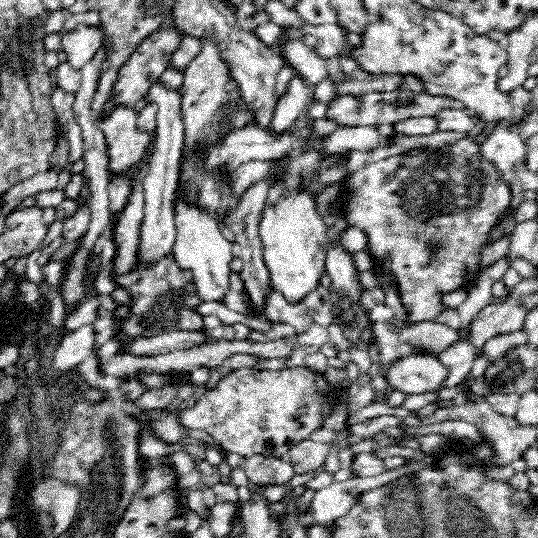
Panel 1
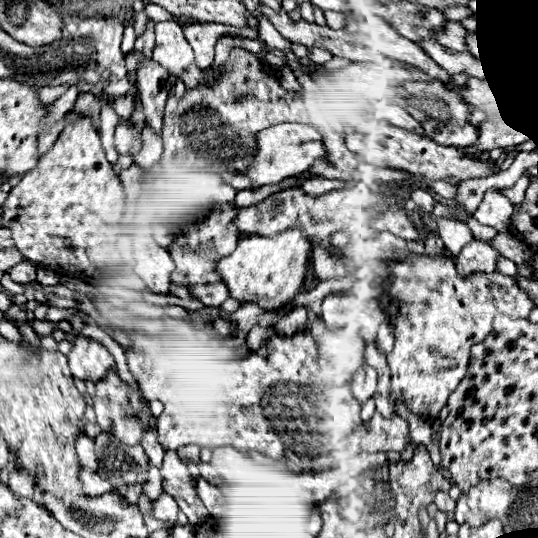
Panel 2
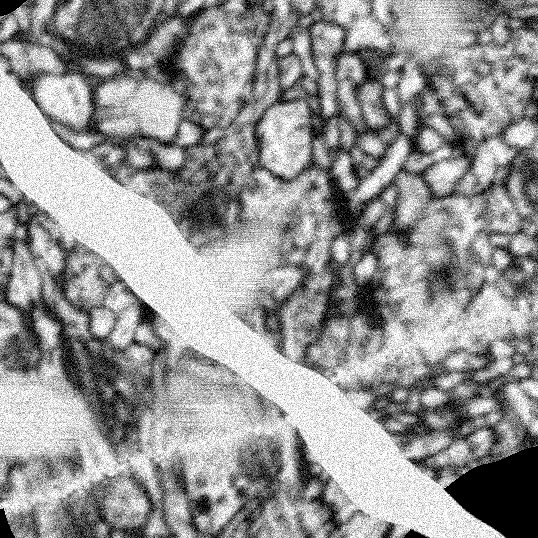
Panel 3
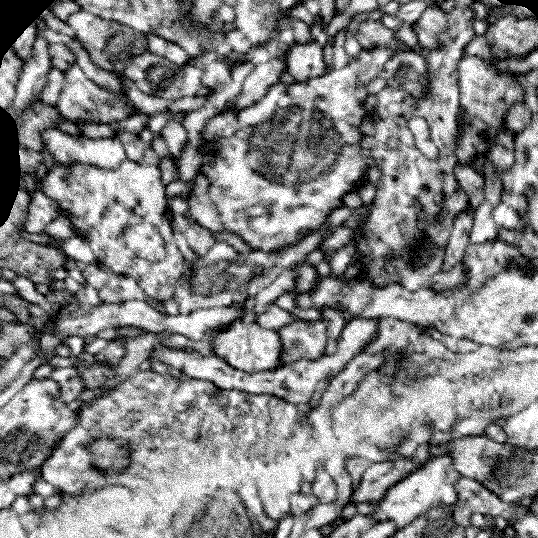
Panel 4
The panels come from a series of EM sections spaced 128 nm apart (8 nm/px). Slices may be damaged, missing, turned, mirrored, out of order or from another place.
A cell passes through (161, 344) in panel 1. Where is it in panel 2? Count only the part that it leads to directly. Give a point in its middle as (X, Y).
(154, 86)

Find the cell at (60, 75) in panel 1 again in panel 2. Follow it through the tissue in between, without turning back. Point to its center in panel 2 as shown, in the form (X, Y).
(454, 39)

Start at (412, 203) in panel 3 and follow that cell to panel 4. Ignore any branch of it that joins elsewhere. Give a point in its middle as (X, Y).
(199, 240)

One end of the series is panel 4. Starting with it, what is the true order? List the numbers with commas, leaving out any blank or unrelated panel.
4, 3, 2, 1

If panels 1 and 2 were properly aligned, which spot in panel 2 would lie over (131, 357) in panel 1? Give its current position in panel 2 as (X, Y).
(147, 92)

